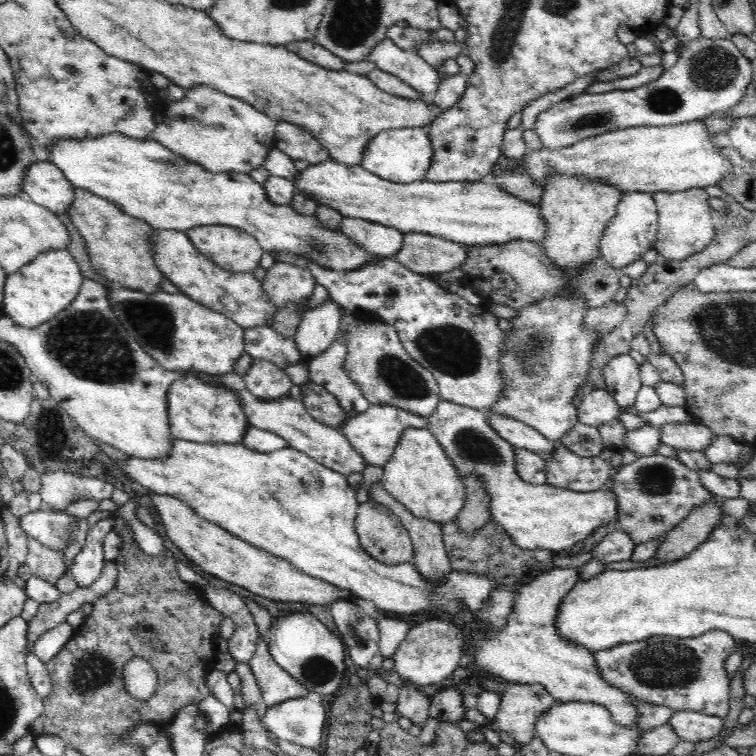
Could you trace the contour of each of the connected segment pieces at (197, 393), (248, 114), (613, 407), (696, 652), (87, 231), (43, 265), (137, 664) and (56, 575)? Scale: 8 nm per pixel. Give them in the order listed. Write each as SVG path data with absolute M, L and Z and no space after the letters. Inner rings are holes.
M195 376L176 380L167 390L167 417L172 438L192 442L241 443L248 422L239 400L229 390L207 384Z
M198 85L191 90L186 90L182 99L167 106L162 120L156 125L150 138L160 142L169 150L182 154L185 158L200 164L209 172L250 173L263 166L270 150L276 147L276 125L276 120L272 120L269 116L258 112L254 107L250 107L241 98L228 96L228 94L214 90L211 86Z
M596 388L581 396L577 420L580 424L598 428L616 419L620 411L614 397L605 388Z
M714 630L695 638L651 637L646 641L620 644L593 653L597 666L608 683L632 694L638 702L664 706L675 712L700 712L725 718L730 710L728 685L731 680L724 671L724 663L736 650L737 644L724 630Z
M74 189L74 201L65 212L80 236L84 238L87 255L95 272L117 282L118 287L146 294L160 291L163 274L156 268L149 253L147 238L154 229L146 222L124 214L115 204L83 189Z
M67 249L43 250L27 265L7 273L2 310L8 313L16 324L34 328L62 312L78 296L84 278L78 262Z
M132 656L122 670L124 685L130 696L138 700L150 699L158 688L158 674L142 656Z
M36 539L28 540L28 556L25 560L33 576L56 585L65 574L63 552L42 546Z

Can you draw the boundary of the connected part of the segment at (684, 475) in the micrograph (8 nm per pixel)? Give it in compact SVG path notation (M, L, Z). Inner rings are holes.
M676 450L678 454L677 459L664 457L662 455L646 456L646 458L638 458L636 461L622 467L619 473L615 476L615 483L613 490L615 492L617 511L615 522L620 530L624 531L632 539L636 545L644 544L644 542L652 542L654 538L665 536L670 530L674 530L682 520L688 518L696 508L704 506L704 504L717 504L720 512L727 519L738 521L743 519L743 516L751 508L751 502L744 498L728 498L715 495L708 491L702 481L698 472L708 472L712 470L714 473L733 480L740 477L739 469L733 464L712 464L706 455L702 452L686 452L685 450Z

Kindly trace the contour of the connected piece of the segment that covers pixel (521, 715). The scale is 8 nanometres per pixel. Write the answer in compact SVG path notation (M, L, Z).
M510 683L500 694L495 722L518 743L528 744L535 737L534 721L550 706L558 704L538 683Z

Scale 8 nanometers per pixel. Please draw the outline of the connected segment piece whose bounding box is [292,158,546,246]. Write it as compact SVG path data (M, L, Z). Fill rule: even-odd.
M330 158L328 161L310 163L306 168L302 168L292 183L294 183L296 194L316 201L317 206L333 208L343 218L378 223L403 234L425 233L467 246L486 246L518 239L538 242L544 239L544 234L546 234L538 206L520 202L502 191L502 188L496 186L490 179L479 182L431 182L423 179L411 184L399 184L383 180L376 174L362 169L359 165L349 166Z

